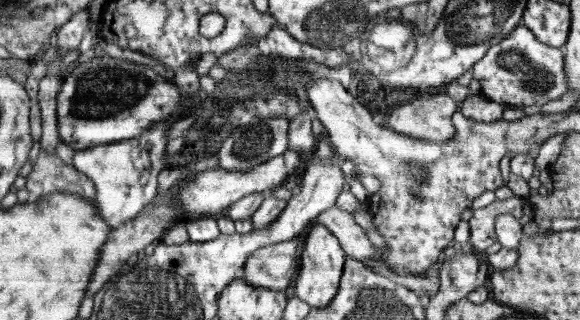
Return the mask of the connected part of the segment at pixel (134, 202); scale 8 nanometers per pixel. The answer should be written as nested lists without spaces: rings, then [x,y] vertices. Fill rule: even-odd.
[[[176,111],[172,119],[156,123],[148,127],[148,131],[136,138],[120,140],[114,144],[102,144],[76,150],[73,166],[86,173],[95,182],[98,196],[96,204],[100,208],[100,216],[107,221],[112,230],[134,220],[156,197],[156,178],[166,168],[166,146],[168,146],[168,130],[170,124],[182,118],[182,111]]]

